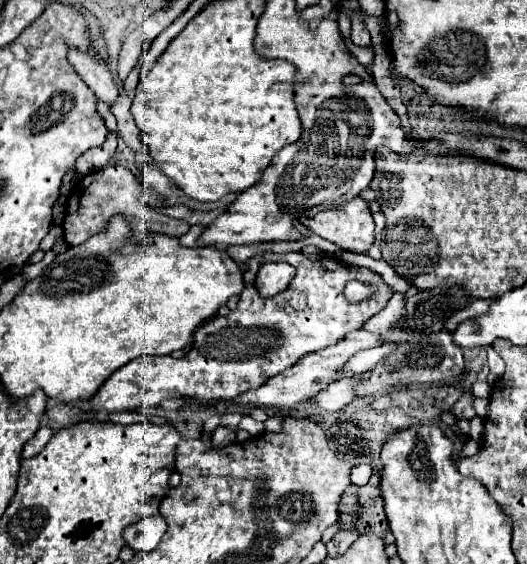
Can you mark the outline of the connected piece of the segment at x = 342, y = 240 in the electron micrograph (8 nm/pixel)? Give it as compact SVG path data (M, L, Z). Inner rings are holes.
M353 199L349 203L345 203L343 207L337 209L327 209L327 207L313 207L309 211L305 211L299 219L313 235L319 235L331 243L335 243L339 249L343 251L351 251L351 253L367 253L371 249L371 245L375 243L375 223L369 211L367 201Z

